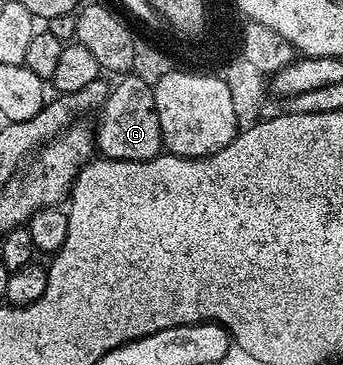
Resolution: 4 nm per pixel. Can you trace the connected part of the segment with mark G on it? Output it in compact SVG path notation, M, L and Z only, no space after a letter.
M135 75L123 76L119 81L122 82L111 88L105 103L100 106L102 118L98 121L98 129L96 128L97 152L107 161L150 161L153 157L159 156L164 149L160 119L156 115L153 88Z

